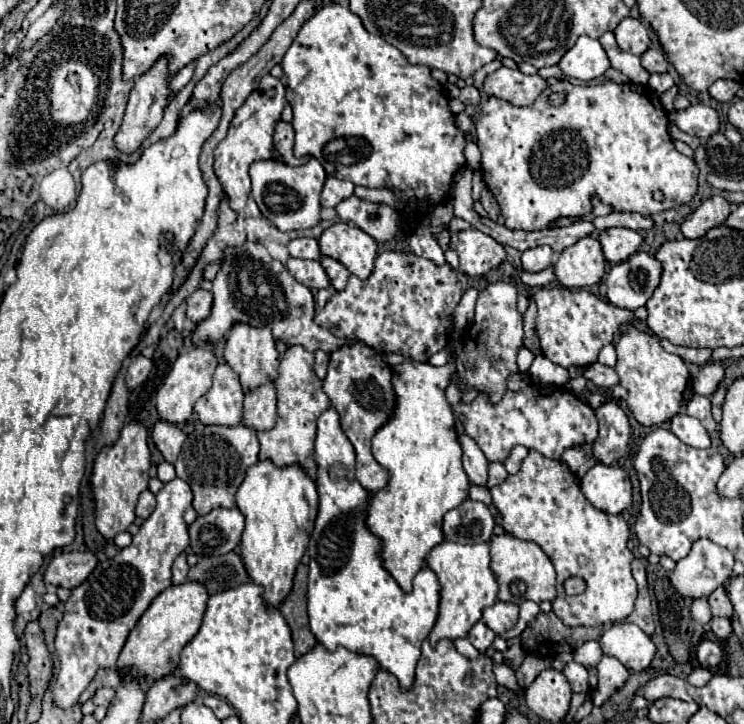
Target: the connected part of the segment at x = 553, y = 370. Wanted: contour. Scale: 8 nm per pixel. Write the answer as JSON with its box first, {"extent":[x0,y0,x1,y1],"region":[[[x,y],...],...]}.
{"extent":[529,355,569,387],"region":[[[537,355],[531,369],[529,369],[529,377],[533,379],[533,383],[537,385],[553,385],[553,387],[561,387],[569,381],[569,373],[565,367],[559,367],[555,363],[551,363],[547,357]]]}

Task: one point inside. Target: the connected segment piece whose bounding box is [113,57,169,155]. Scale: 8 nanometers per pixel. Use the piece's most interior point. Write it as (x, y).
(149, 96)

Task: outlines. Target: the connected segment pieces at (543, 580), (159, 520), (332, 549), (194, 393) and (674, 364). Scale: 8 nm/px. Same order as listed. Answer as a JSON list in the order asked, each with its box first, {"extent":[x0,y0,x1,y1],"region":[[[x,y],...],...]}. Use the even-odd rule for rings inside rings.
[{"extent":[491,535,555,605],"region":[[[495,535],[491,541],[491,571],[499,583],[499,599],[521,605],[523,601],[553,601],[555,591],[555,569],[543,549],[533,541],[523,541],[511,535]]]},{"extent":[53,479,193,707],"region":[[[173,479],[163,485],[155,495],[157,507],[143,521],[133,543],[121,549],[109,565],[99,563],[95,571],[73,589],[73,595],[65,603],[63,619],[57,627],[55,649],[59,657],[59,675],[53,689],[53,699],[61,707],[77,703],[79,695],[95,677],[97,669],[117,669],[117,657],[125,645],[129,631],[135,627],[139,617],[147,611],[151,601],[171,587],[171,563],[187,549],[189,535],[183,515],[193,501],[191,487],[183,479]]]},{"extent":[307,407,439,689],"region":[[[331,407],[323,411],[317,419],[317,439],[315,439],[315,463],[317,463],[317,489],[319,489],[319,515],[315,521],[315,529],[309,541],[309,573],[307,584],[307,613],[309,625],[313,635],[319,643],[323,643],[329,651],[337,647],[345,647],[349,651],[373,655],[381,669],[393,673],[401,689],[409,689],[415,679],[415,665],[421,657],[421,643],[429,635],[435,619],[439,615],[439,579],[437,575],[423,565],[421,571],[415,575],[413,591],[405,593],[399,583],[391,577],[391,573],[383,567],[381,549],[383,543],[377,535],[373,535],[367,527],[367,507],[371,501],[371,491],[363,489],[355,479],[355,449],[347,435],[339,425],[339,413]],[[335,463],[347,467],[347,479],[331,479],[327,469]]]},{"extent":[155,349,217,425],"region":[[[189,349],[187,353],[179,355],[177,361],[173,363],[165,383],[157,391],[155,407],[157,407],[159,417],[163,421],[175,423],[175,425],[185,423],[191,417],[191,413],[193,413],[193,403],[209,391],[211,375],[213,375],[215,367],[217,367],[217,357],[209,349]]]},{"extent":[615,327,689,427],"region":[[[635,327],[623,333],[615,347],[619,357],[615,371],[619,375],[619,383],[629,393],[627,407],[631,409],[637,423],[643,427],[651,427],[651,425],[661,425],[665,421],[671,421],[675,415],[679,415],[683,403],[683,391],[689,379],[689,371],[683,359],[679,359],[677,355],[669,355],[661,347],[657,337],[639,331]]]}]

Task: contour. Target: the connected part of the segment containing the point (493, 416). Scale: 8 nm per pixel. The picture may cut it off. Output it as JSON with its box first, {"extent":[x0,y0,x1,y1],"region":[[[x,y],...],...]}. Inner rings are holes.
{"extent":[453,385,597,463],"region":[[[529,385],[523,391],[507,391],[499,405],[489,405],[483,395],[477,395],[469,403],[455,405],[453,411],[465,433],[479,445],[485,457],[499,463],[507,461],[507,455],[515,445],[535,449],[549,459],[561,459],[565,449],[595,441],[597,437],[595,411],[563,389],[547,389],[539,395],[539,387]]]}

